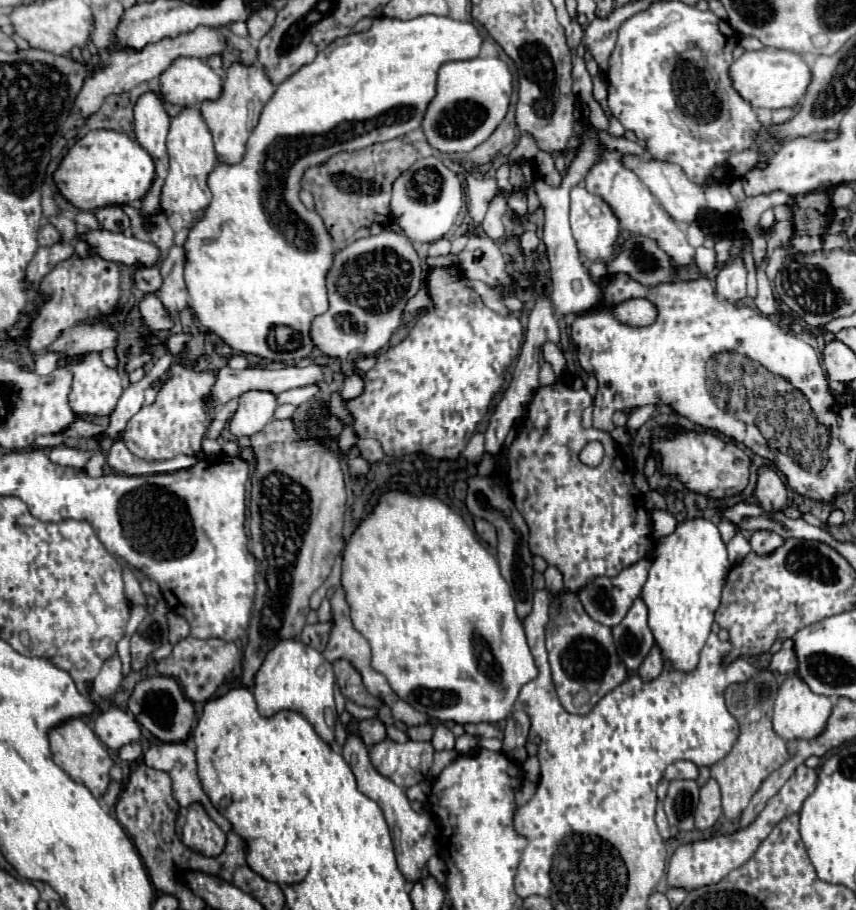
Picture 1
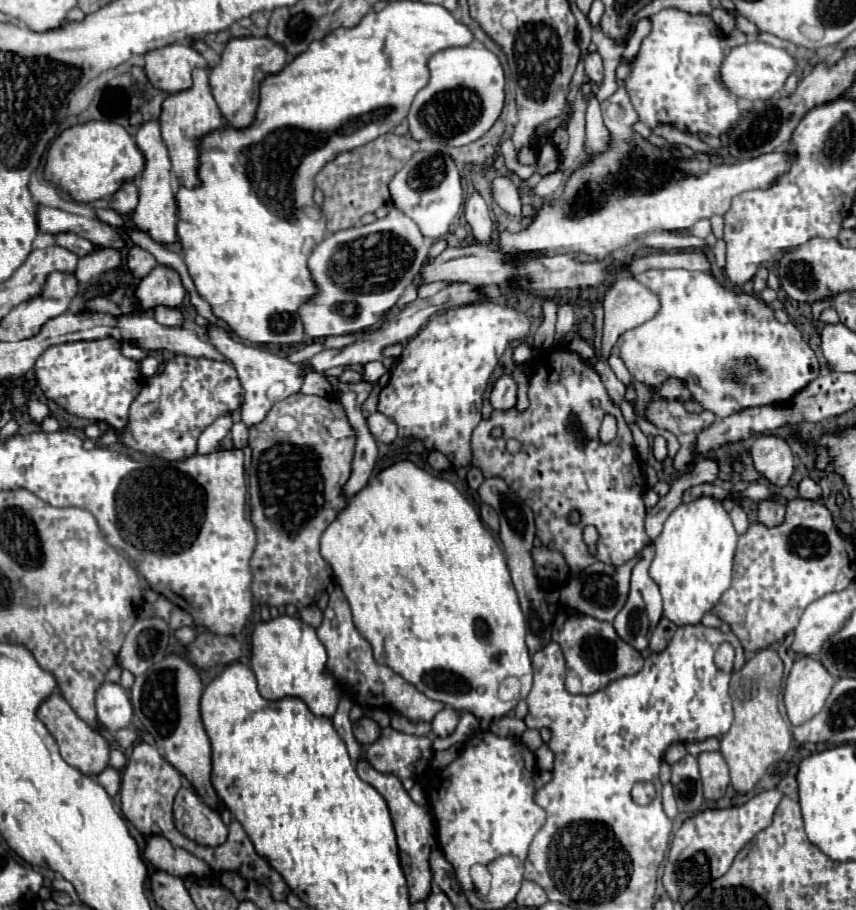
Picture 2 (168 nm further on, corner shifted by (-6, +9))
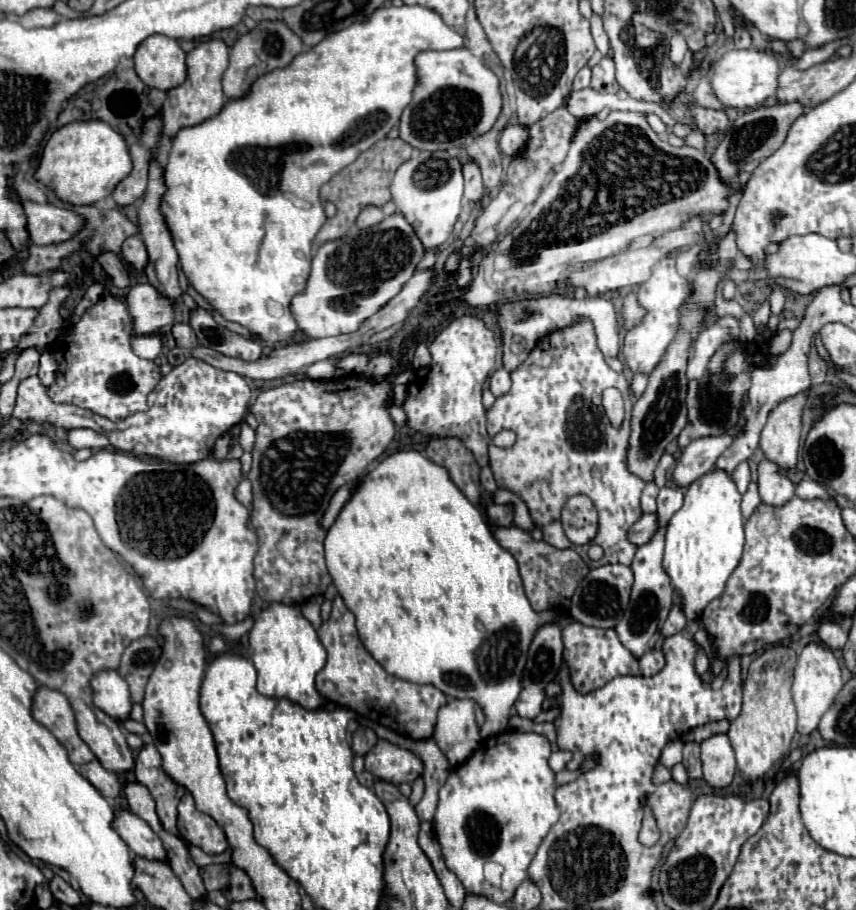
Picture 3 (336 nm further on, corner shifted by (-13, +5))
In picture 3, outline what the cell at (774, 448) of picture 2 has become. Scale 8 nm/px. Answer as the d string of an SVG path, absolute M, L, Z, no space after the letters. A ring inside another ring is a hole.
M804 391L776 405L762 429L760 449L764 451L766 459L778 463L782 469L790 469L796 465L806 397L808 395Z

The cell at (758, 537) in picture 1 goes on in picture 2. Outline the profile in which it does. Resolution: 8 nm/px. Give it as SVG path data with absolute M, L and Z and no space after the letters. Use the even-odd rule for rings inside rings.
M761 501L757 507L757 513L759 513L759 523L769 527L777 527L785 519L785 507L773 501Z

